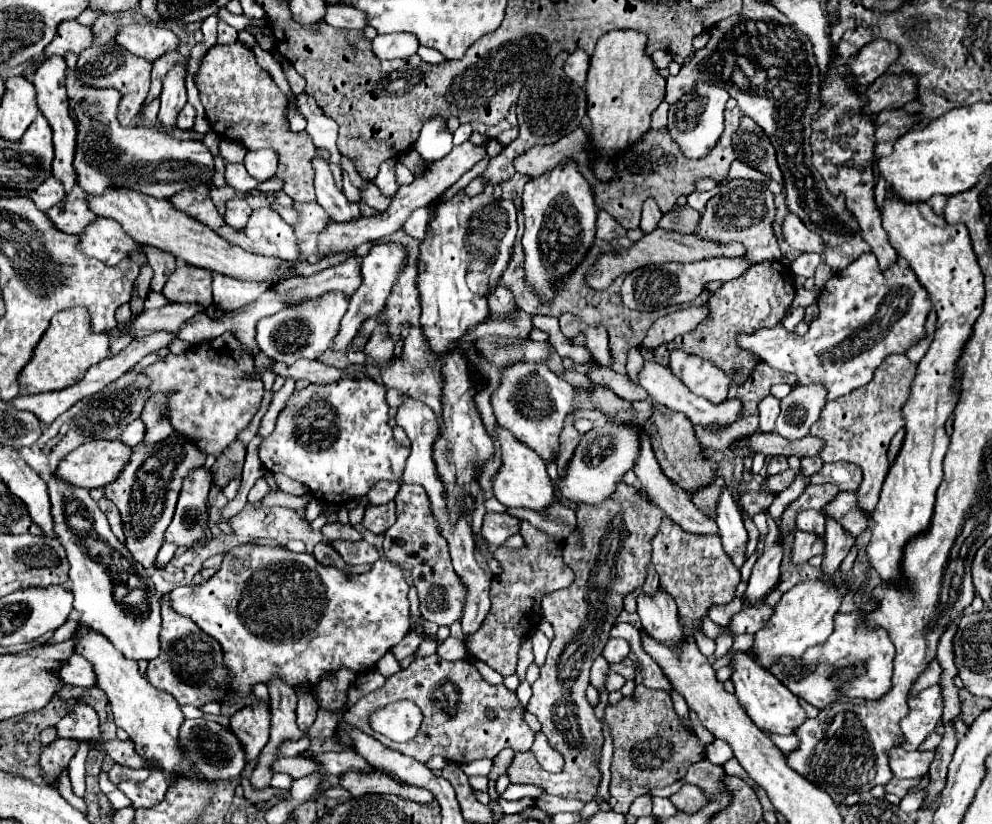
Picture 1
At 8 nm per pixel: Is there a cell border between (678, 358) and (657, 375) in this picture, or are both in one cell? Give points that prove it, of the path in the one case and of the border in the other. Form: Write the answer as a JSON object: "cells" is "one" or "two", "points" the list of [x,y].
{"cells":"two","points":[[669,367],[672,373],[694,395],[705,397],[708,401],[715,404],[723,403],[728,398]]}

